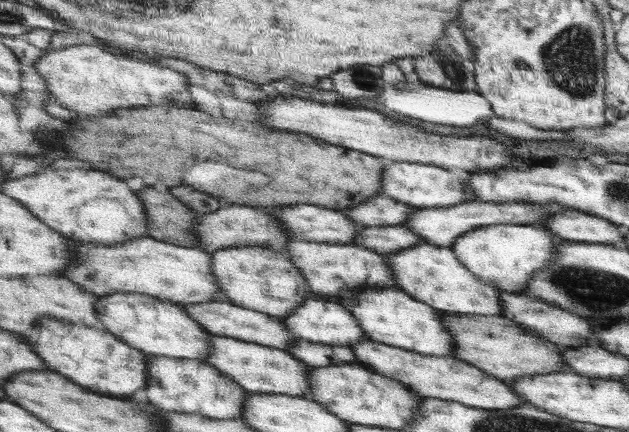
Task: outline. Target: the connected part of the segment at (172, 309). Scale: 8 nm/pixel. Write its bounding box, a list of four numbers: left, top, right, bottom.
[98,293,216,359]

